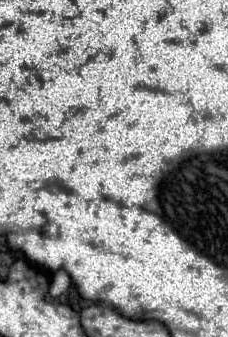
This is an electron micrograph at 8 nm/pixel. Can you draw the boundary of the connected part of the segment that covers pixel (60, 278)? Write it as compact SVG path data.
M58 270L58 272L52 276L50 294L52 294L52 296L60 296L60 294L66 292L70 286L72 286L72 278L68 276L68 272L66 272L66 270Z

